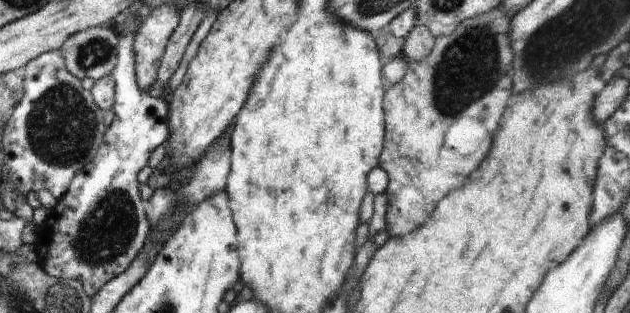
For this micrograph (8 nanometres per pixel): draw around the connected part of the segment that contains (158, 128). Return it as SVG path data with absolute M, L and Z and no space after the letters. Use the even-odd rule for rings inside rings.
M139 16L127 20L124 35L121 35L119 41L119 64L113 73L117 80L117 98L113 108L115 118L107 131L105 142L95 162L77 174L69 192L51 209L50 217L39 226L35 242L39 262L49 274L81 281L91 297L97 296L109 282L127 272L147 246L152 231L152 224L147 218L150 202L141 196L139 174L145 166L149 166L151 154L159 146L167 146L171 140L170 104L161 97L153 97L145 92L138 79L135 30L138 30L139 25Z

